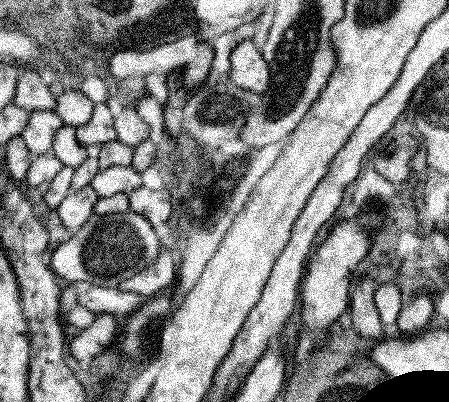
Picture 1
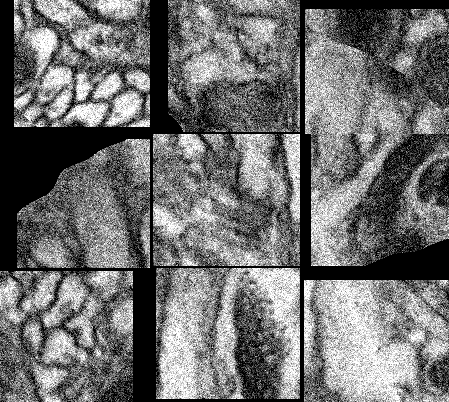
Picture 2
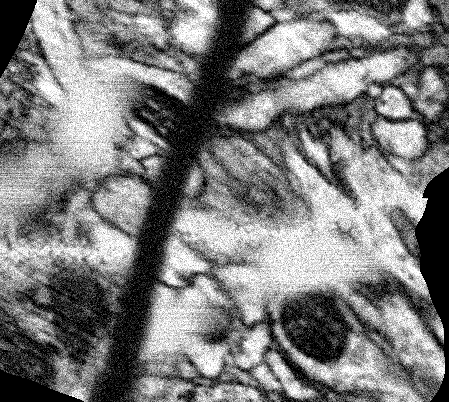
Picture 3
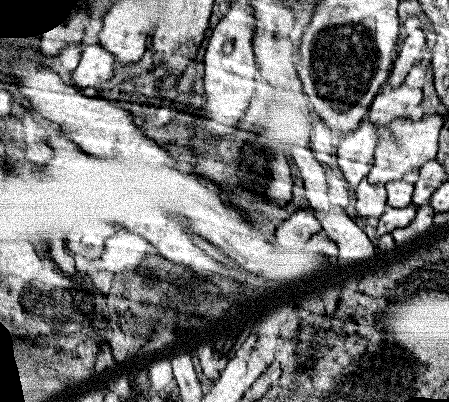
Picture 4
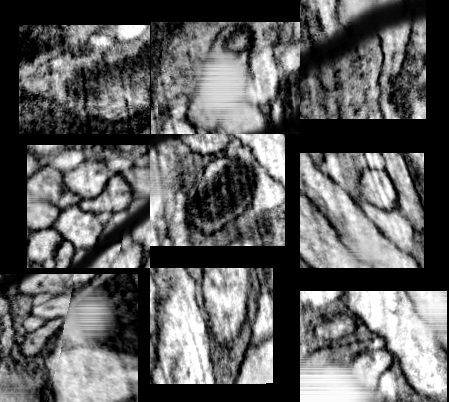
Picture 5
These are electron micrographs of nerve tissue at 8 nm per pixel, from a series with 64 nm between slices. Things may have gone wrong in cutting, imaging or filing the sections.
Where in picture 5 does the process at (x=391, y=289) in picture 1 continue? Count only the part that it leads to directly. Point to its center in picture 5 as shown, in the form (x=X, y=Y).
(x=366, y=369)

